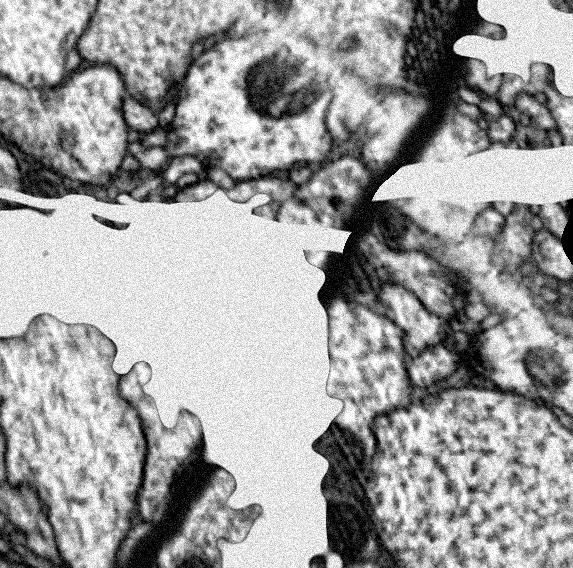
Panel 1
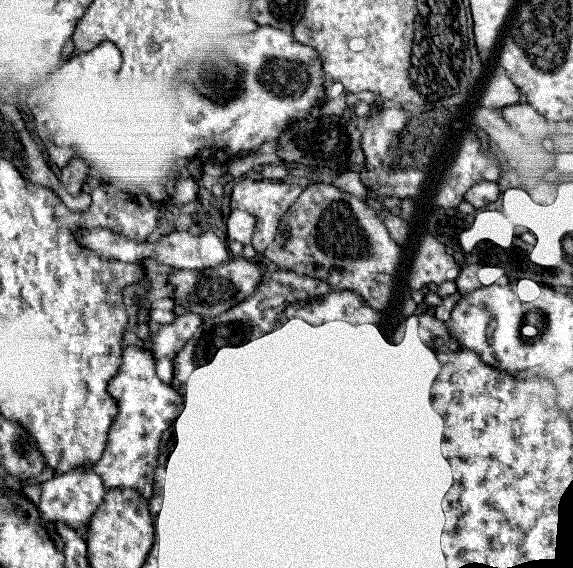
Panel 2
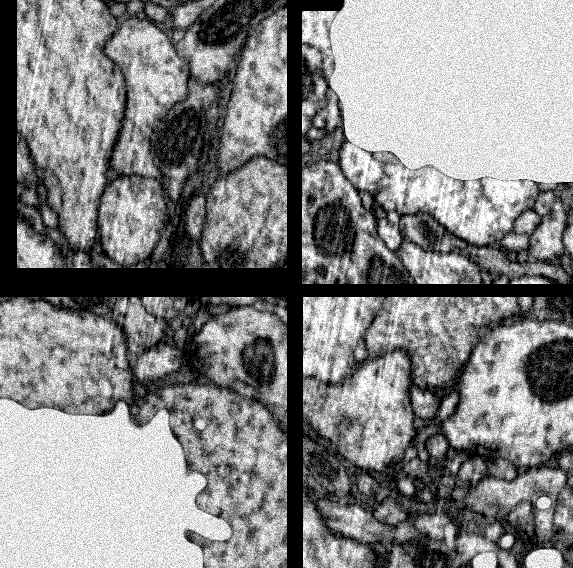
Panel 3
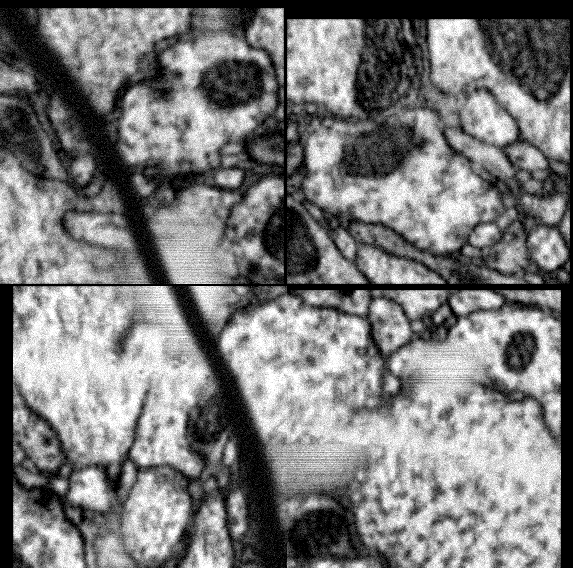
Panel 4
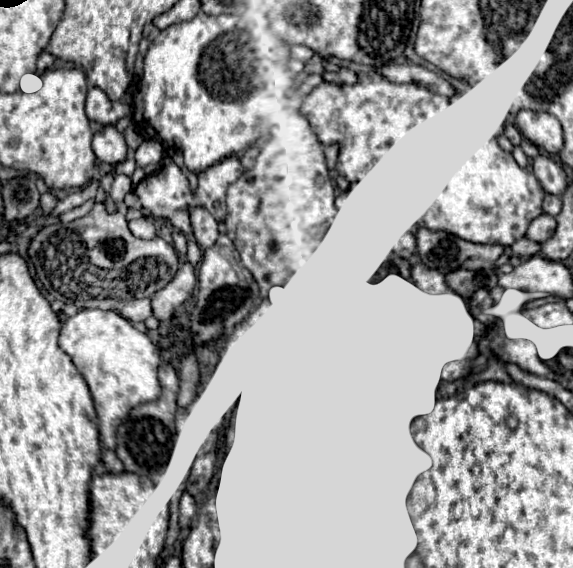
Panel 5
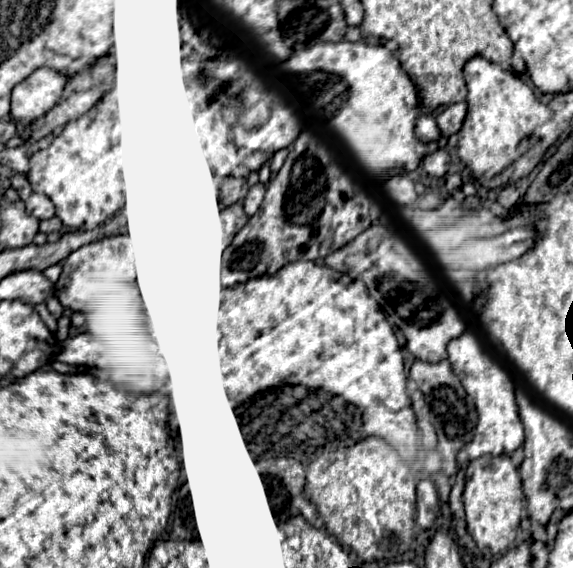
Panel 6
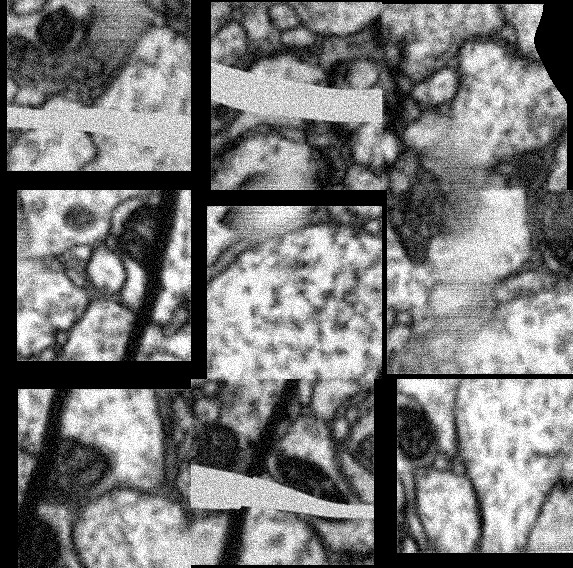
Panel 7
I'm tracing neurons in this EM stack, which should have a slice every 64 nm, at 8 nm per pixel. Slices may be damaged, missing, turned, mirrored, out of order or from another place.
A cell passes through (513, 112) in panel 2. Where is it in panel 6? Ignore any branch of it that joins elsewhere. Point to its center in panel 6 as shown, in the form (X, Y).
(0, 133)

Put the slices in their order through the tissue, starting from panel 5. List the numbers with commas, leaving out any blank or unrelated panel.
5, 7, 1, 3, 6, 4, 2

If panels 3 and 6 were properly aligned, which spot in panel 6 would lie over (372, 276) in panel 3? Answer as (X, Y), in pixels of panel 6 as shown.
(264, 246)

